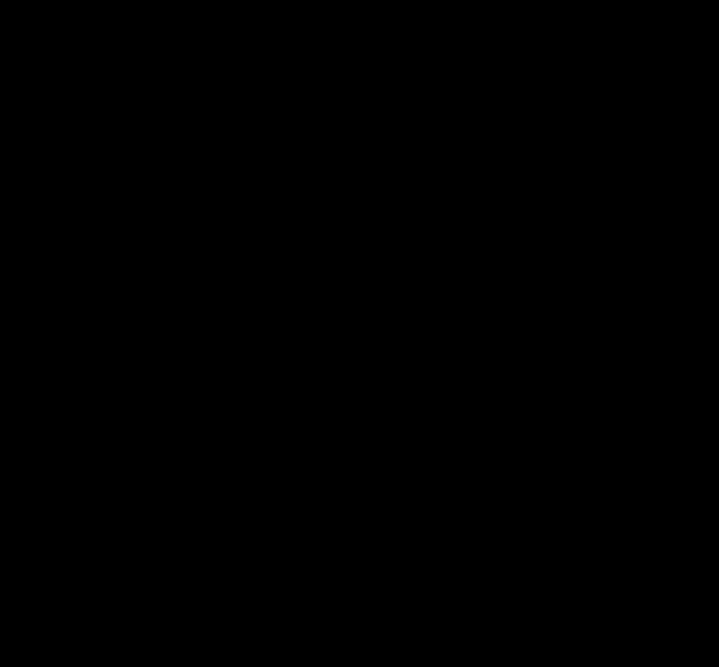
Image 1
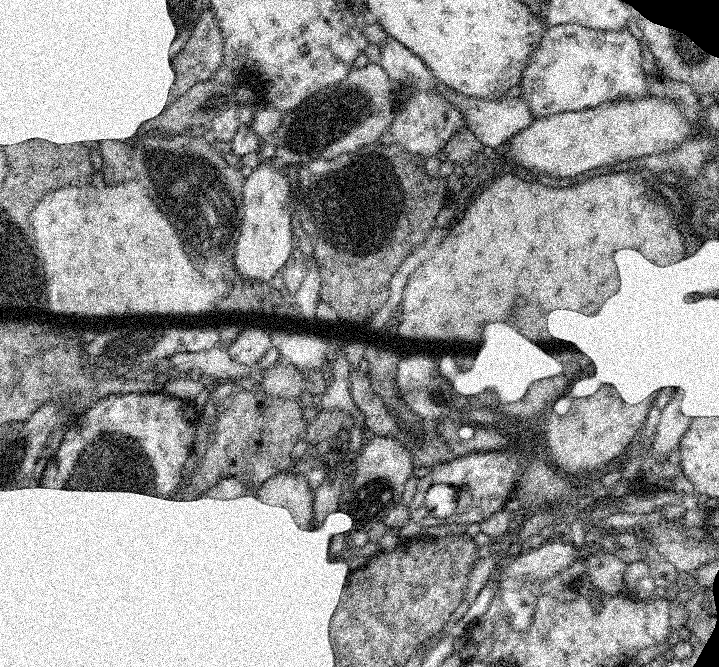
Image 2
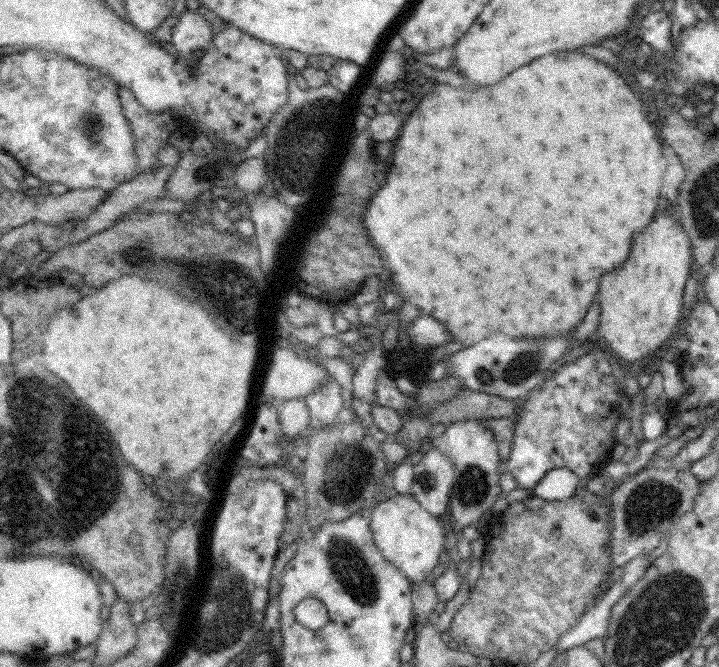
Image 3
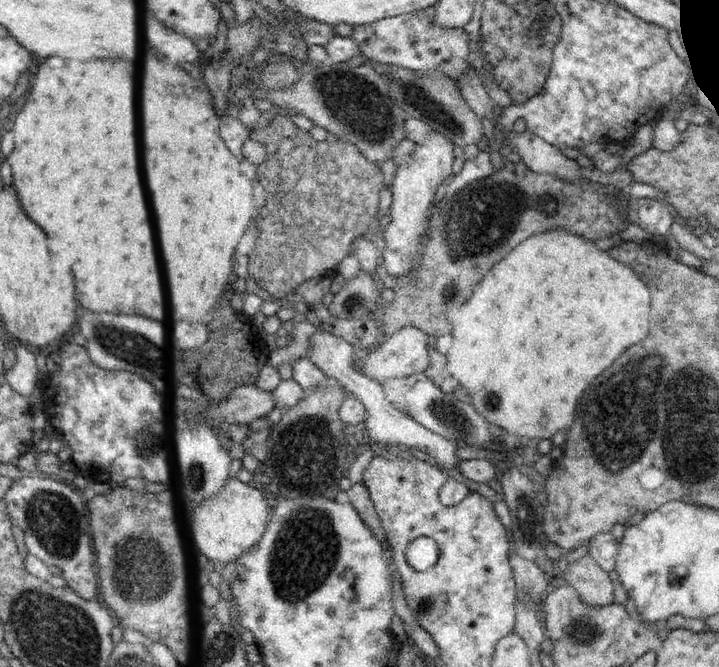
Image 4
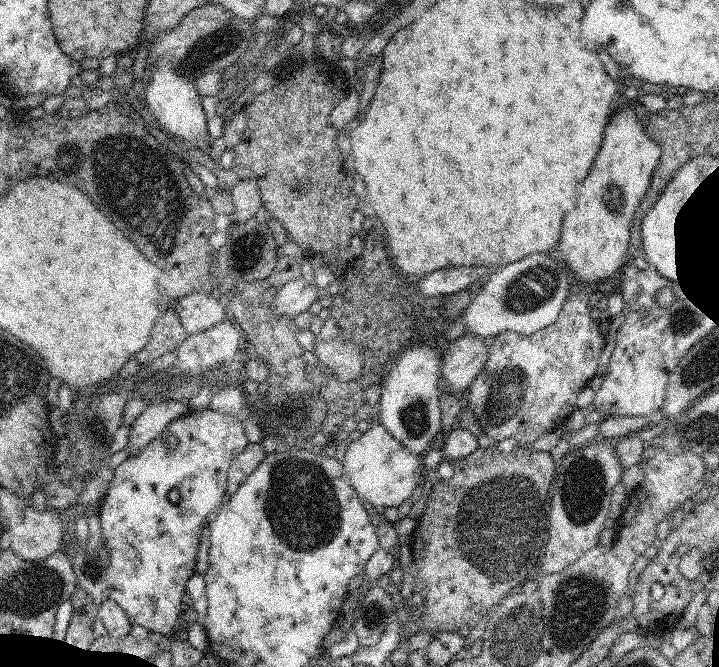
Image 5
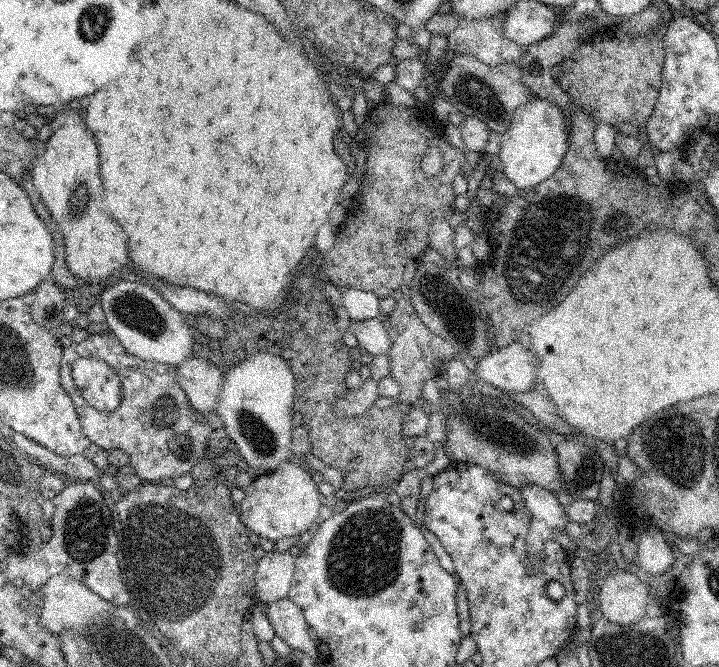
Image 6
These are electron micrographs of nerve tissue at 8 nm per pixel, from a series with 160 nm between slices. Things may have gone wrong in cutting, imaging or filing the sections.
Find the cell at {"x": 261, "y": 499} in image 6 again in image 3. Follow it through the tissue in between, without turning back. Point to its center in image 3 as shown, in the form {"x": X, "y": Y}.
{"x": 413, "y": 540}

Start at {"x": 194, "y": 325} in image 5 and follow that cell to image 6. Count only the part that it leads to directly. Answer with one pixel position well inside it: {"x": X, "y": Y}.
{"x": 511, "y": 370}

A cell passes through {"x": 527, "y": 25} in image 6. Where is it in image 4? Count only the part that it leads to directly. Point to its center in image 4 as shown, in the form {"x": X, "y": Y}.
{"x": 453, "y": 10}

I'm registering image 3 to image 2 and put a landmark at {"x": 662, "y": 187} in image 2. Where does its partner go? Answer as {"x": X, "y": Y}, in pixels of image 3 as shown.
{"x": 579, "y": 60}

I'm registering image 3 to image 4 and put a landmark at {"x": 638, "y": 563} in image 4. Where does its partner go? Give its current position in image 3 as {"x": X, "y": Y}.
{"x": 78, "y": 607}

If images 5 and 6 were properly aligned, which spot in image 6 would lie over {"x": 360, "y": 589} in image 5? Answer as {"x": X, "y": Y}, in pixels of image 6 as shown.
{"x": 304, "y": 634}

